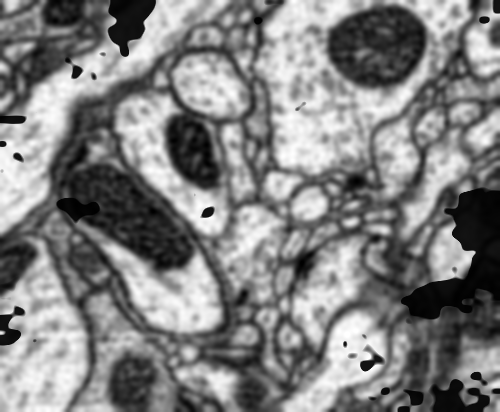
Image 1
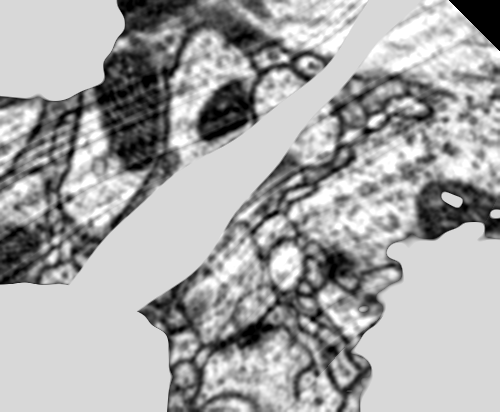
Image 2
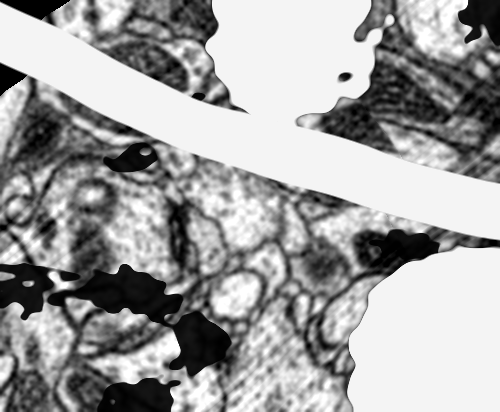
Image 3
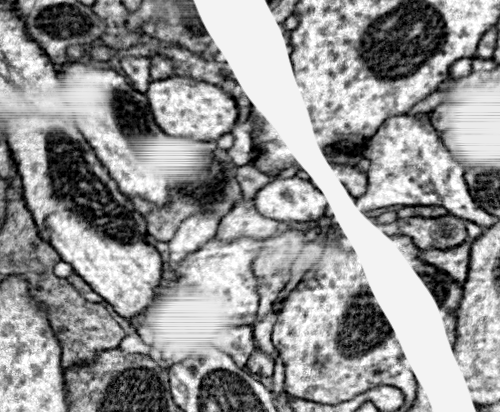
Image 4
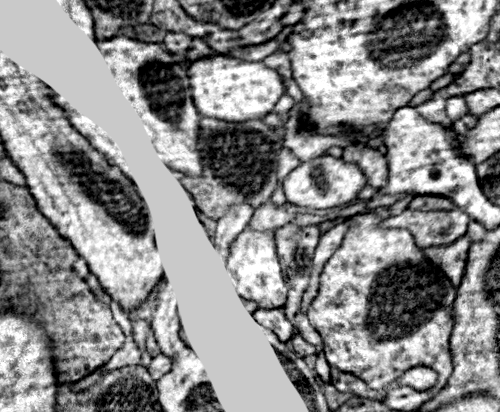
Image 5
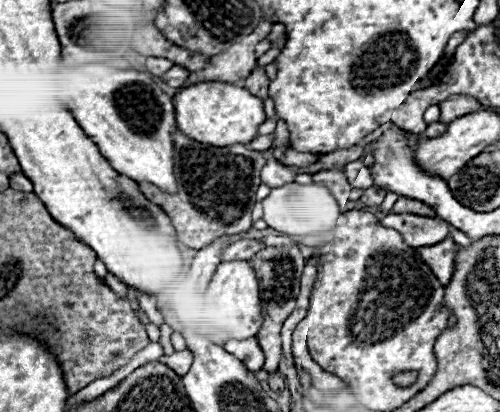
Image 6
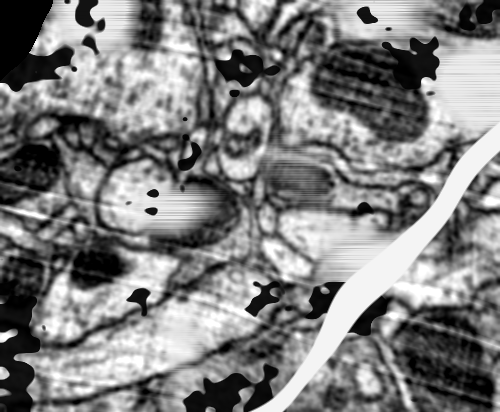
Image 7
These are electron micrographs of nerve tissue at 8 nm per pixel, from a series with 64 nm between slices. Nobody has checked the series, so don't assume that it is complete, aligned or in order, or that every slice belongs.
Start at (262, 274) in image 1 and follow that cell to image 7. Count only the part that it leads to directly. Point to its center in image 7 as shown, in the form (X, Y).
(314, 231)

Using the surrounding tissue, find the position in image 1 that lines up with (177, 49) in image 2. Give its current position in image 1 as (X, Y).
(108, 130)

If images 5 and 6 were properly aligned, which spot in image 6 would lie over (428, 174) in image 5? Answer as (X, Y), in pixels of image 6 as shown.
(403, 180)

